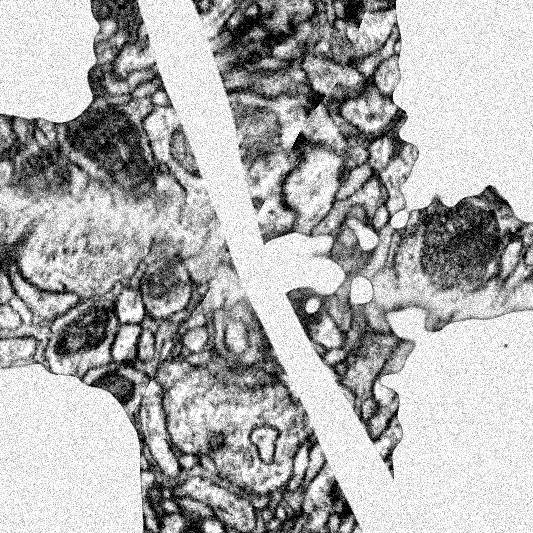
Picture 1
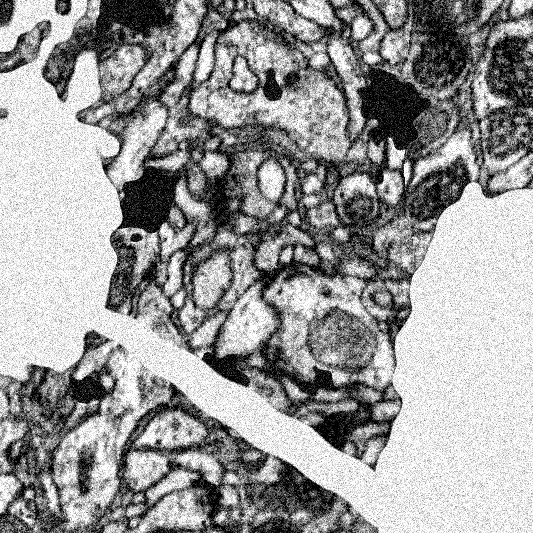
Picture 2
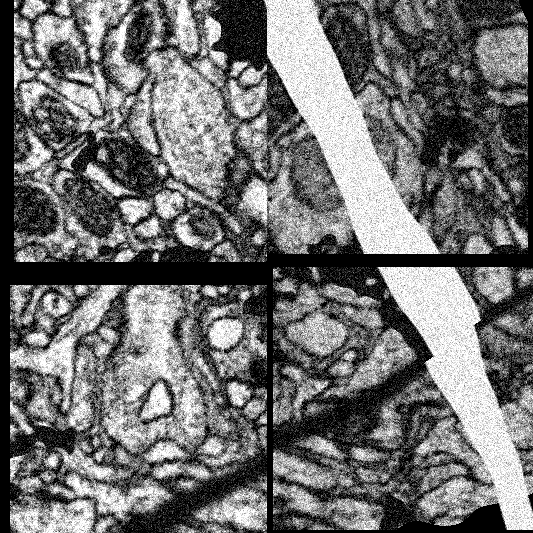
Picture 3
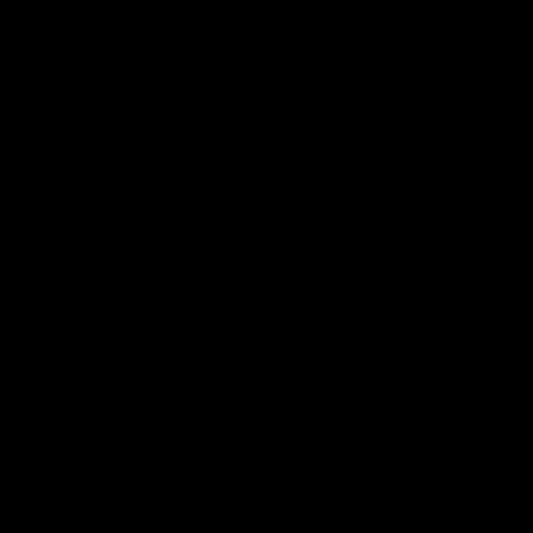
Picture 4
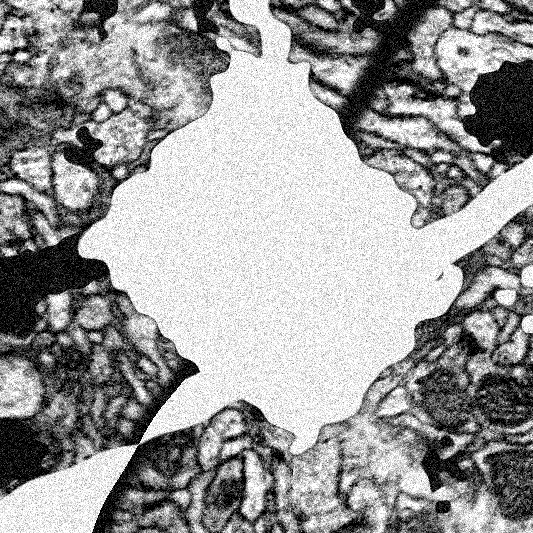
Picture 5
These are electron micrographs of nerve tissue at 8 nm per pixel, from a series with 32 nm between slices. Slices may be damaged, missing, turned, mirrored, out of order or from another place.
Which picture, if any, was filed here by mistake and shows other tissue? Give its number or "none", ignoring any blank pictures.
none

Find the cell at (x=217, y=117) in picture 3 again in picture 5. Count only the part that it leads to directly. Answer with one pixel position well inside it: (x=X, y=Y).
(x=301, y=464)

